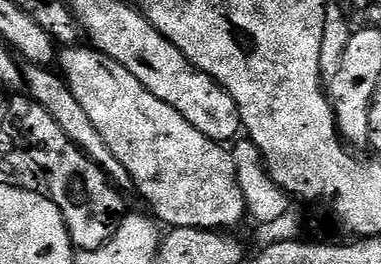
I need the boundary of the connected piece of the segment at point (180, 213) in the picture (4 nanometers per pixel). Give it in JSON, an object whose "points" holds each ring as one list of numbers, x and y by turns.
{"points":[[81,45,62,49,65,50,62,54,60,51,60,73,71,88,75,100,79,100,79,105,86,110,91,124,99,128,99,136,103,136,115,160,127,168,132,185,137,185,138,192,149,201,148,209,169,228,197,226,200,230,224,231,233,228,229,226,239,225,241,217,244,219,247,213,243,192,235,176,232,153,222,143,212,142,203,136,199,128,187,124,187,120,183,120,183,116,171,108,171,104,163,104,159,96,147,92,147,88,143,88,143,84,139,84,139,80,135,80,135,76,131,76,123,64,119,64,119,60,111,60,111,56,102,54,100,50]]}

